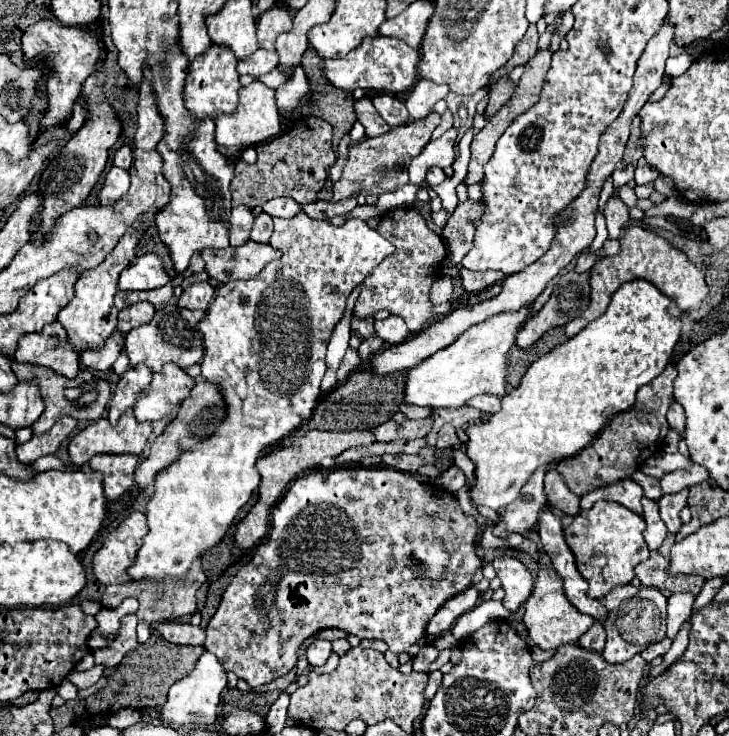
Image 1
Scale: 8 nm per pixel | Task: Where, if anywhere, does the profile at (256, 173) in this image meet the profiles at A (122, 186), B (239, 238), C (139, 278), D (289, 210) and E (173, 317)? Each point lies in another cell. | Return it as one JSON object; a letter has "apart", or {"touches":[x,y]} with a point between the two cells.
{"A":"apart","B":{"touches":[243,206]},"C":"apart","D":{"touches":[282,196]},"E":"apart"}

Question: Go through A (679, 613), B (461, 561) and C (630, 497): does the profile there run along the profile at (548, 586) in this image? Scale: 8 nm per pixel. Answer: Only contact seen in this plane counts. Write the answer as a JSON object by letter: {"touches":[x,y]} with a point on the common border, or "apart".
{"A":"apart","B":"apart","C":"apart"}

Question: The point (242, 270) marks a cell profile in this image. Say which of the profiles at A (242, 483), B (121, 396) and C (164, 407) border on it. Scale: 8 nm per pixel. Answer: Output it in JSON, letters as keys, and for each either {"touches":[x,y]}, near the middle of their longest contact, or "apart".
{"A":{"touches":[260,270]},"B":"apart","C":"apart"}

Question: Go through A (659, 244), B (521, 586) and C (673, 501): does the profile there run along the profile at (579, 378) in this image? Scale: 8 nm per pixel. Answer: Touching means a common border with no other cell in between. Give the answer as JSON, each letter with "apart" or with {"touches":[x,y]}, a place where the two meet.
{"A":{"touches":[619,287]},"B":"apart","C":"apart"}

